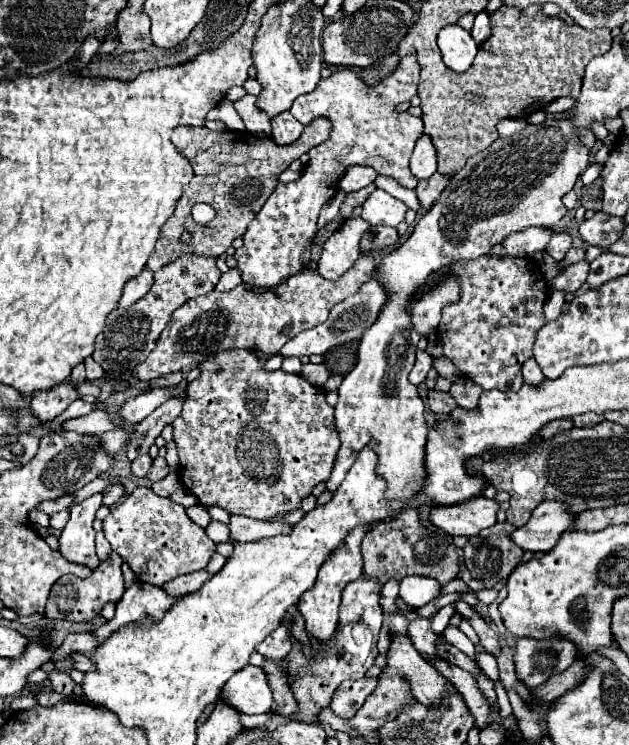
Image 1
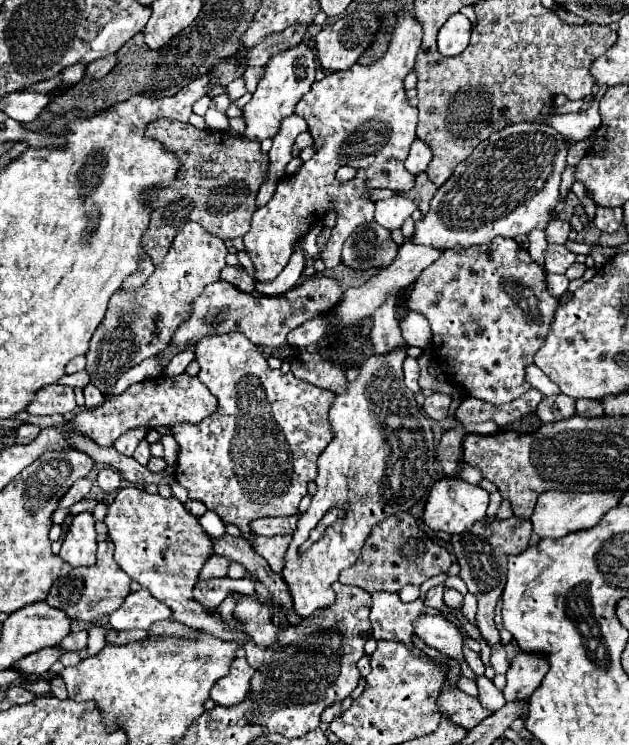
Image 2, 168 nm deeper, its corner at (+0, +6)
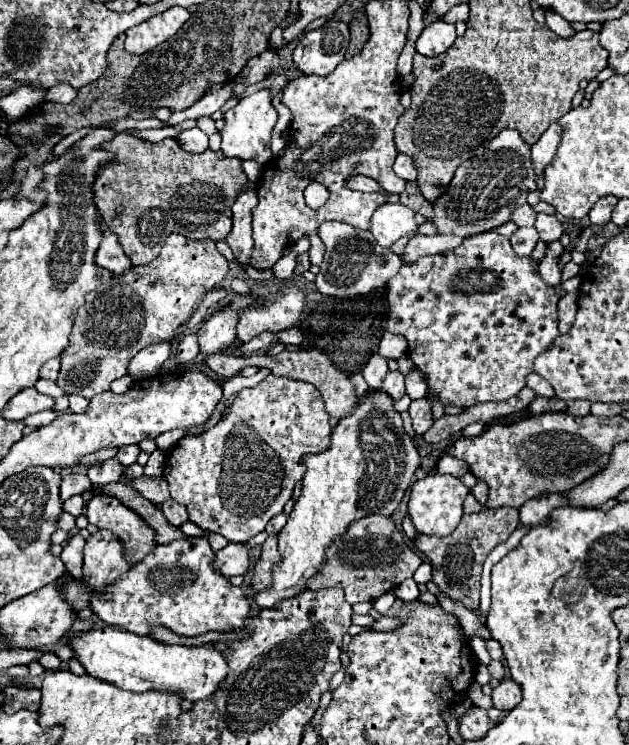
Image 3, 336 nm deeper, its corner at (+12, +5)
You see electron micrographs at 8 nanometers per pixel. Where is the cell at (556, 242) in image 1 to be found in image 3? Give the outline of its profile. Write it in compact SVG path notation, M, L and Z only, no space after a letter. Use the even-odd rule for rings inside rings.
M538 214L534 228L538 230L542 242L554 242L562 236L562 224L558 222L556 216L550 214Z

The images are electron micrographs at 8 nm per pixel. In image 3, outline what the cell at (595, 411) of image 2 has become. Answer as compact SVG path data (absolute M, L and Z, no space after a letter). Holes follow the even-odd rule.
M570 400L568 402L568 414L572 414L572 416L588 416L590 414L590 402L588 400Z

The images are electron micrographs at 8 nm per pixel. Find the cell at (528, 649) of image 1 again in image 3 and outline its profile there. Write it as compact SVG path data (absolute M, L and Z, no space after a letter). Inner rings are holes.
M512 678L500 680L500 684L492 690L492 702L494 702L494 708L498 710L510 712L516 704L520 704L520 700L522 700L522 690Z

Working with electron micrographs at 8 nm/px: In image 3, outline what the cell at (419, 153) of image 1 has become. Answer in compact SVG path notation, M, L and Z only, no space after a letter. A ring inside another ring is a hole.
M398 152L398 156L396 156L394 172L396 172L400 178L404 178L404 180L416 180L416 176L418 176L412 158L410 158L408 154L402 154L402 152Z

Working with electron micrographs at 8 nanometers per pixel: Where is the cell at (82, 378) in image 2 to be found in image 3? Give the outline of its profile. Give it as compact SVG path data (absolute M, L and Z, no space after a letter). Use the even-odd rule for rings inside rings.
M38 380L34 388L36 388L38 392L42 392L42 394L48 394L48 396L54 396L54 398L60 398L60 396L66 394L66 392L64 392L56 382L52 382L52 380Z

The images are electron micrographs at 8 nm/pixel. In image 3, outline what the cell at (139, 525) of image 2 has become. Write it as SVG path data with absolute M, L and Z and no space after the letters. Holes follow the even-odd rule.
M96 494L86 504L86 516L90 524L110 530L122 542L124 558L132 564L144 560L158 546L156 530L114 496Z

